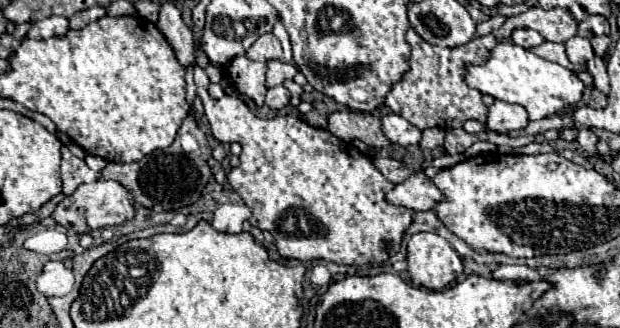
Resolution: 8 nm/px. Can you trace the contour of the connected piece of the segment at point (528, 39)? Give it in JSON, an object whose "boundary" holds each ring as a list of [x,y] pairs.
{"boundary":[[[515,29],[513,35],[511,35],[511,41],[515,45],[525,47],[525,49],[533,49],[533,47],[541,45],[545,39],[537,31],[533,31],[533,29]]]}

